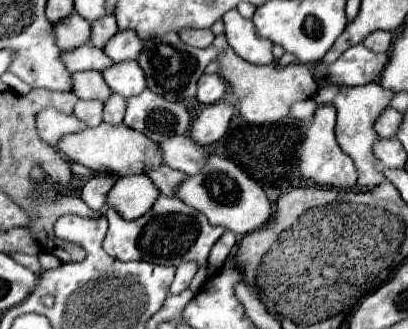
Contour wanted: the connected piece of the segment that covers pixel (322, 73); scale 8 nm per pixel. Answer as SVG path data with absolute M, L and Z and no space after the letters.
M360 43L344 51L344 55L336 59L336 63L316 63L314 75L320 79L322 85L366 85L376 81L376 77L384 71L386 61L386 53L374 53Z

